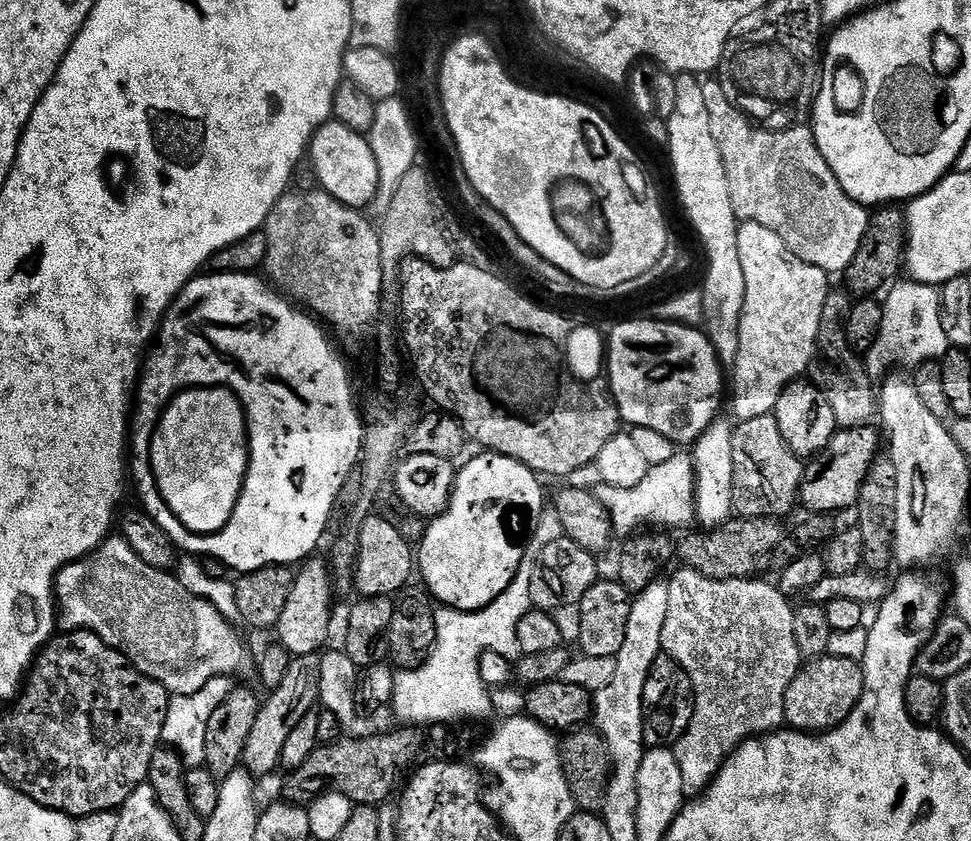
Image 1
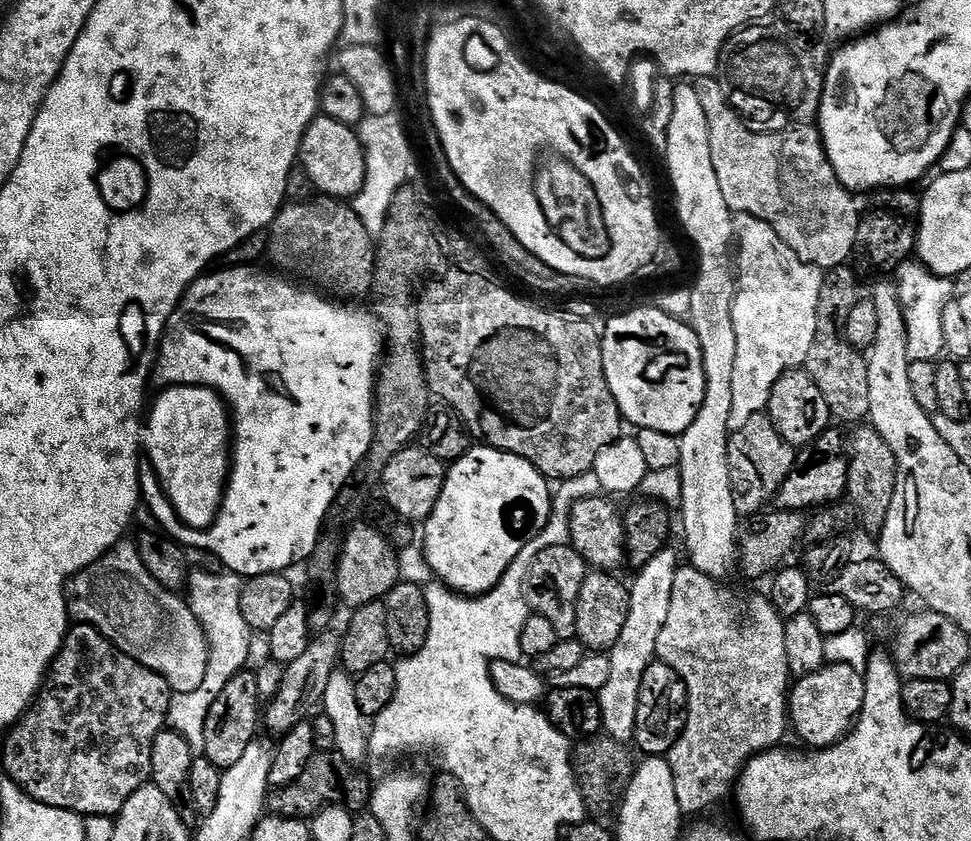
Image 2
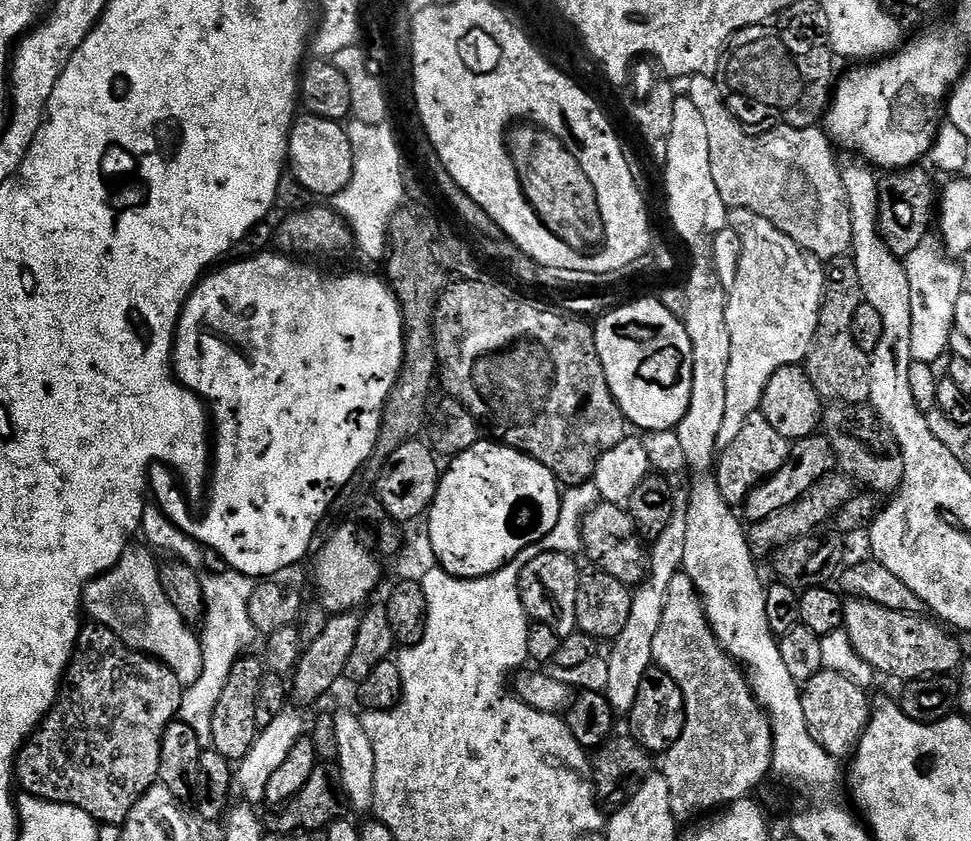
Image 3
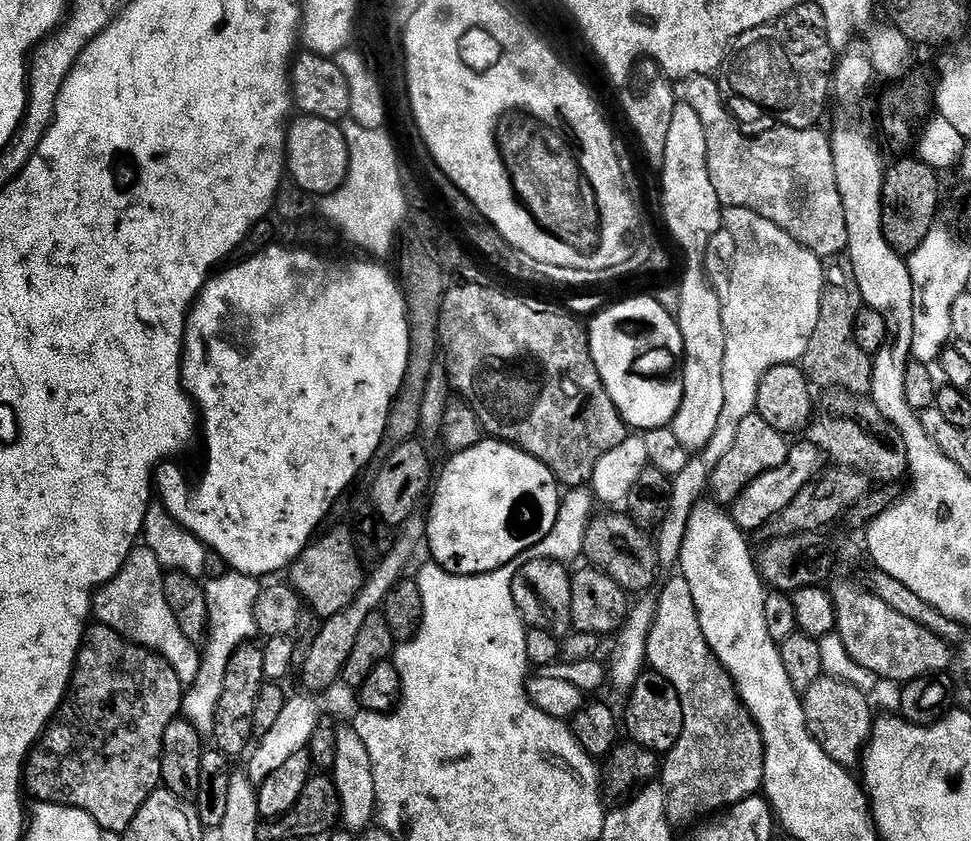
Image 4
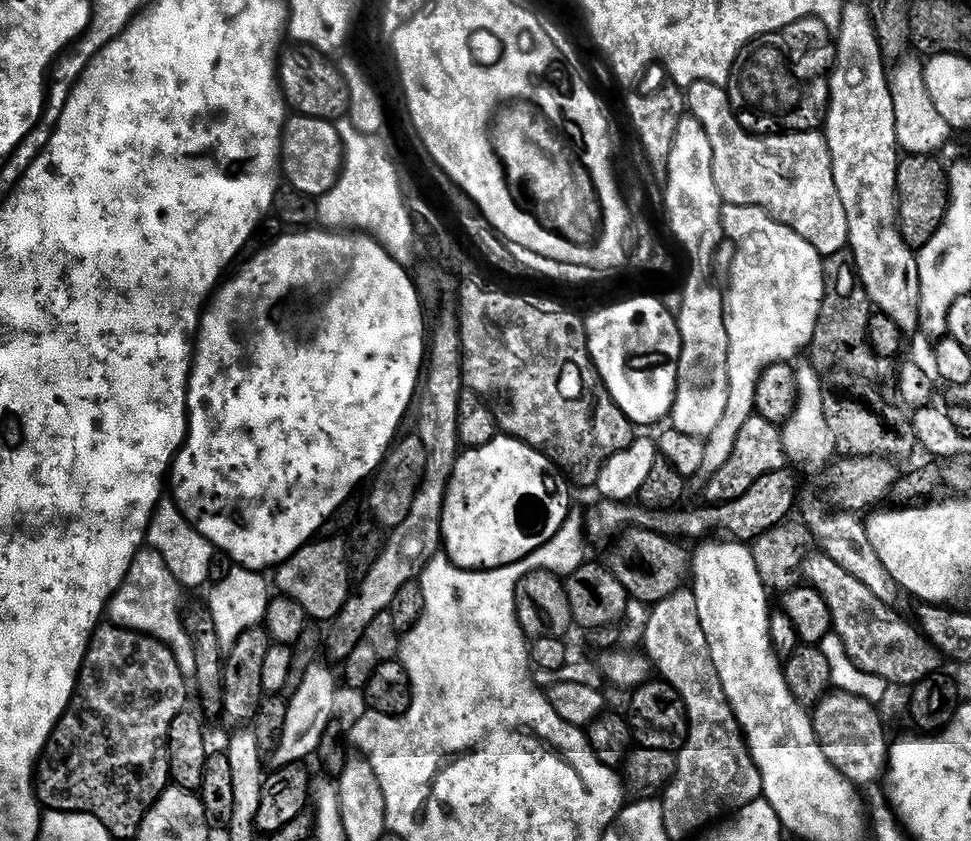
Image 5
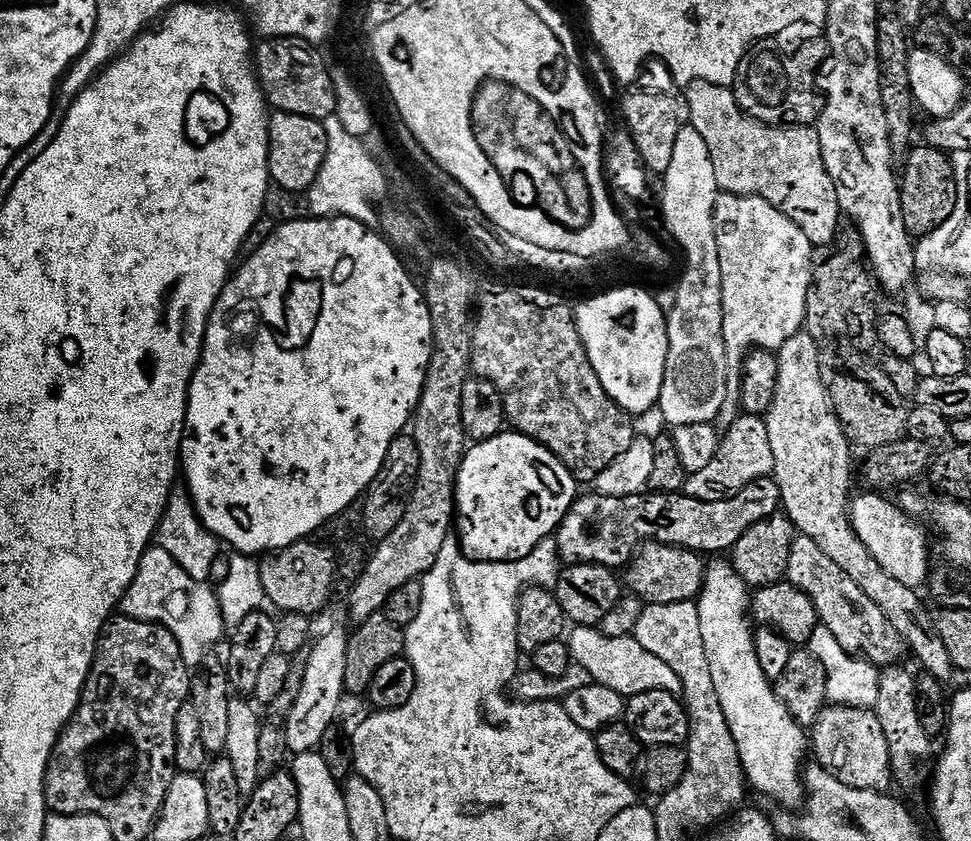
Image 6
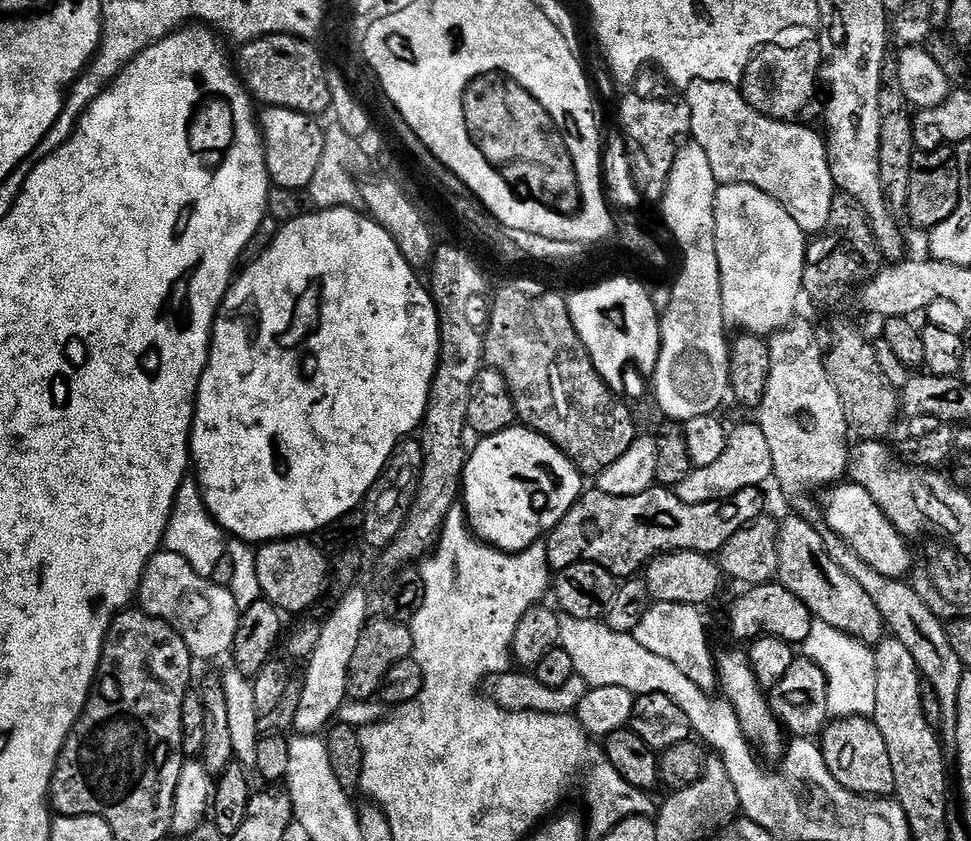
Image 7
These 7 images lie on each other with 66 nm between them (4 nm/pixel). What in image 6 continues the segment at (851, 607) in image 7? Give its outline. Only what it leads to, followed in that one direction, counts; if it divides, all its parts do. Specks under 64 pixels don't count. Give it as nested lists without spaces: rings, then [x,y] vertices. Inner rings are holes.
[[[797,535],[790,550],[790,562],[788,563],[787,583],[793,584],[798,590],[805,592],[814,602],[816,612],[820,615],[820,623],[823,627],[838,638],[838,646],[846,650],[852,656],[859,656],[870,664],[877,666],[892,666],[897,663],[895,652],[904,652],[906,645],[904,639],[886,622],[886,614],[878,610],[858,586],[822,550],[818,550],[818,542],[810,538]]]

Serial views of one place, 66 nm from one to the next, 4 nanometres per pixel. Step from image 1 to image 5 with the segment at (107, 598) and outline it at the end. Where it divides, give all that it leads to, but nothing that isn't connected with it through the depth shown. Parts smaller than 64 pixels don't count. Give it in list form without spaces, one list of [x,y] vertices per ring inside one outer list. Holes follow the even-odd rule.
[[[141,550],[136,555],[127,578],[108,604],[107,619],[111,623],[132,628],[136,632],[144,633],[145,636],[161,640],[176,655],[176,661],[184,677],[195,677],[198,672],[196,671],[196,652],[192,649],[192,640],[188,637],[187,630],[184,629],[182,610],[174,610],[172,598],[164,596],[164,592],[160,594],[160,590],[174,590],[174,588],[172,584],[168,584],[168,580],[164,586],[164,578],[160,584],[160,574],[166,574],[167,568],[162,568],[162,562],[158,564],[154,560],[163,560],[163,558],[158,558],[158,553],[151,550]]]

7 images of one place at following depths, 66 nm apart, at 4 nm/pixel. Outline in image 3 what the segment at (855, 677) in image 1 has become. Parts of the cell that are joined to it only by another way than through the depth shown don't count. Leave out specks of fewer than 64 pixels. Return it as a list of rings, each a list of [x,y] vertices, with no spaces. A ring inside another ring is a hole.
[[[827,670],[814,674],[814,678],[810,678],[810,682],[803,685],[802,714],[806,714],[806,726],[810,730],[810,738],[814,738],[814,742],[818,742],[818,746],[822,746],[822,750],[826,750],[826,754],[837,758],[848,758],[853,755],[856,745],[864,737],[864,731],[870,719],[868,695],[869,693],[865,689],[850,682],[850,678]]]

